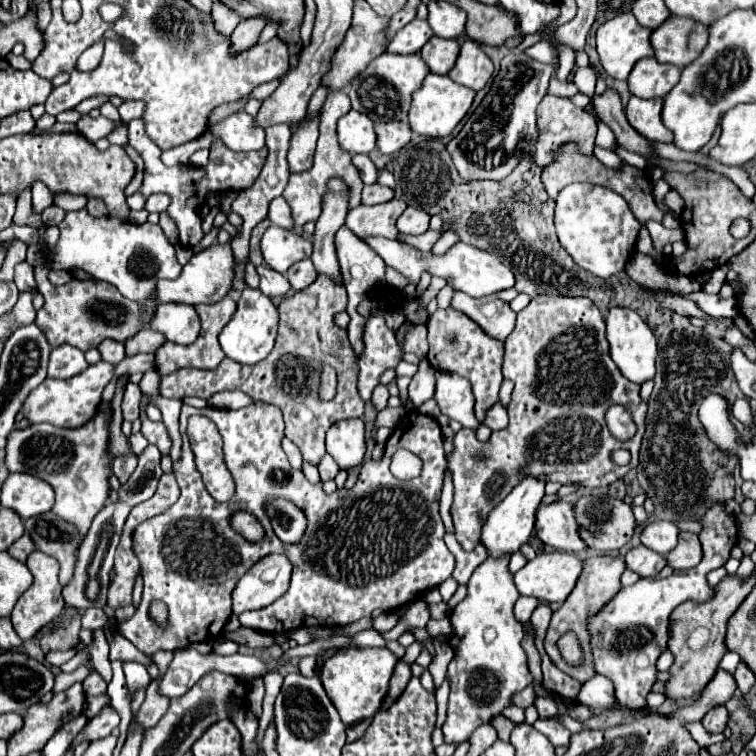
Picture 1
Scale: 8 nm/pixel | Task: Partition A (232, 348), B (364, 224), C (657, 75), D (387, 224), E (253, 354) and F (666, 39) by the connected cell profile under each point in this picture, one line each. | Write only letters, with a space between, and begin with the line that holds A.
A E
B D
C
F

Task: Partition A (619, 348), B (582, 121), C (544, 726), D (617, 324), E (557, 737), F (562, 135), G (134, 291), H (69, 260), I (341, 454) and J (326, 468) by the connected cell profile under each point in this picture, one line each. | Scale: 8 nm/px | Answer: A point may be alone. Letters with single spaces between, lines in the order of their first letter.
A D
B F
C E
G H
I
J

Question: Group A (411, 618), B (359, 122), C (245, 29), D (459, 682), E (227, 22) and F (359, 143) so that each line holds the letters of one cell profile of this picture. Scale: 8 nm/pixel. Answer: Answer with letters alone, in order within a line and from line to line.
A
B F
C
D
E

